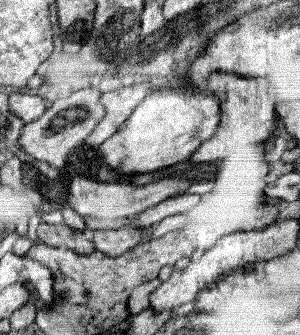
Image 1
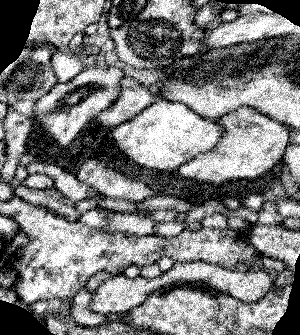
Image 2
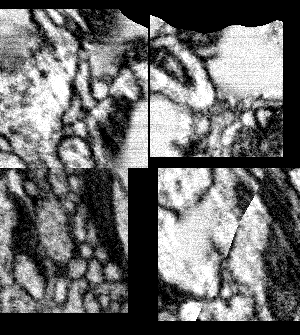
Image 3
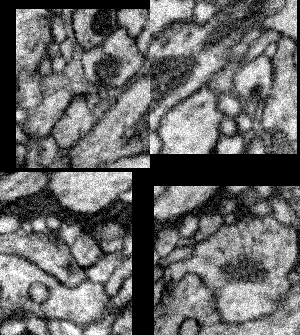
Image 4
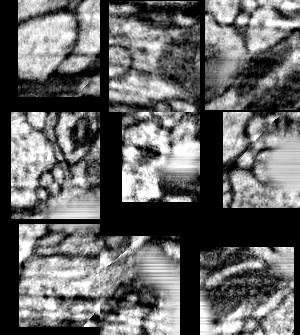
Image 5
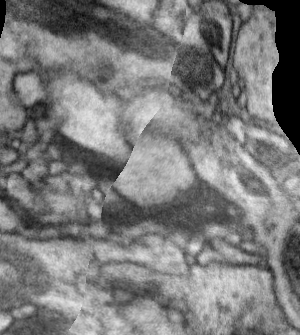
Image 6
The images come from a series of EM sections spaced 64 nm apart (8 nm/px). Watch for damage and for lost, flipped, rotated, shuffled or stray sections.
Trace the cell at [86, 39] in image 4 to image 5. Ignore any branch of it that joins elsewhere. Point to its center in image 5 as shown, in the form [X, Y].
[78, 125]

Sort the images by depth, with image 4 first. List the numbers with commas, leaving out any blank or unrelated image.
4, 5, 6, 3, 2, 1

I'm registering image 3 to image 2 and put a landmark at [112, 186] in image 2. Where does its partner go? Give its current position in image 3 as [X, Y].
[108, 151]

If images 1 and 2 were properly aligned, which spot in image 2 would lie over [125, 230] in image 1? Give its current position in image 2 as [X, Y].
[116, 214]

